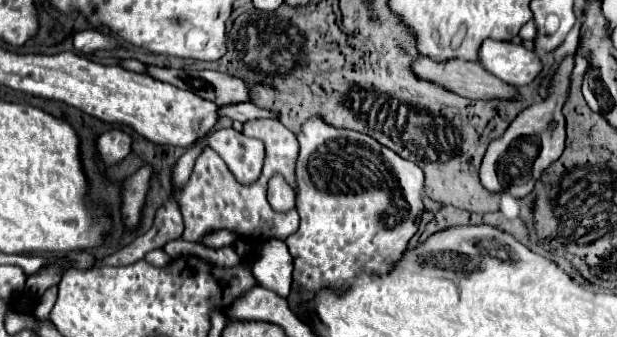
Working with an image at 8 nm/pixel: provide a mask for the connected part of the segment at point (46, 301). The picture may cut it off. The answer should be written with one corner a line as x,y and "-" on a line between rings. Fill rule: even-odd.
58,287
49,288
40,298
39,305
35,305
33,313
38,319
45,321
49,318
49,314
57,299

